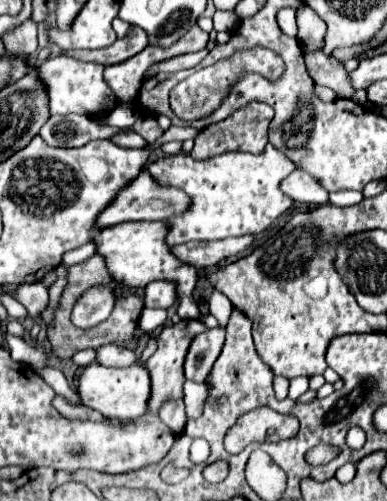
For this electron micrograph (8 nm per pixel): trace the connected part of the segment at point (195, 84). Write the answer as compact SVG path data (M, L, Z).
M255 46L255 48L249 48L249 50L241 50L241 52L235 52L232 57L213 64L213 70L211 70L211 66L201 68L199 72L189 76L187 80L179 82L169 94L169 104L171 104L171 110L175 112L175 116L179 116L181 120L187 120L187 122L199 120L199 118L205 118L205 116L213 114L221 106L221 100L225 100L225 96L229 96L229 88L243 74L259 72L261 76L265 76L269 80L277 80L283 70L285 70L283 60L269 48Z

